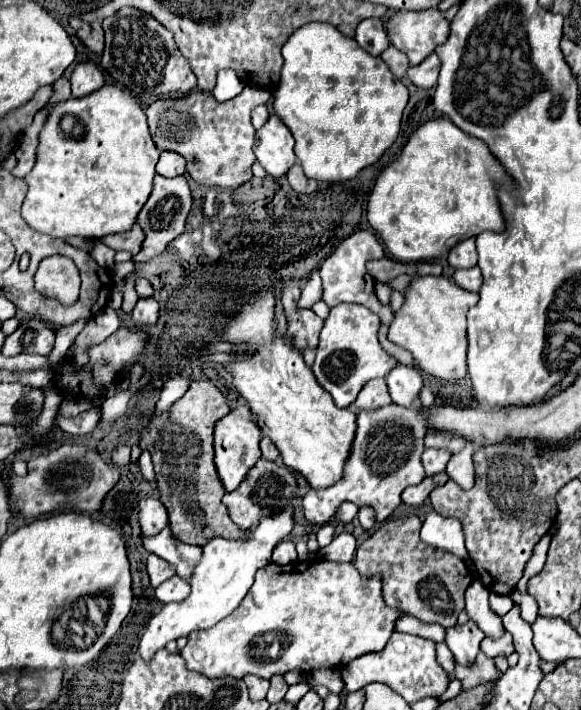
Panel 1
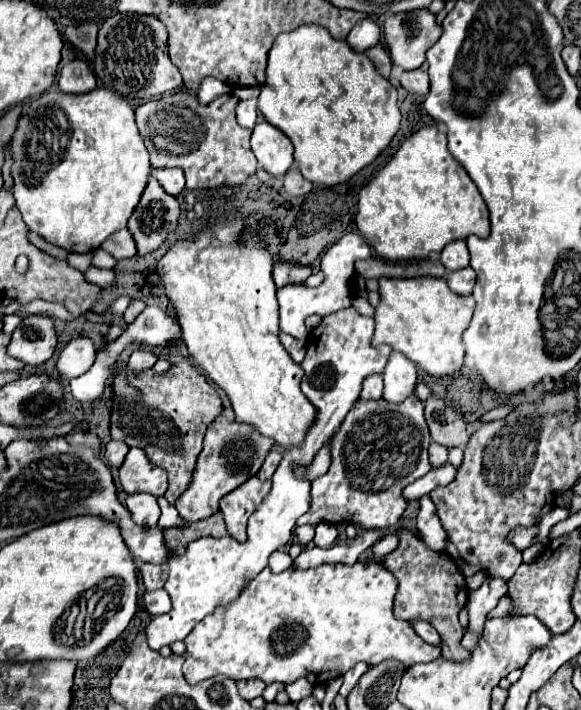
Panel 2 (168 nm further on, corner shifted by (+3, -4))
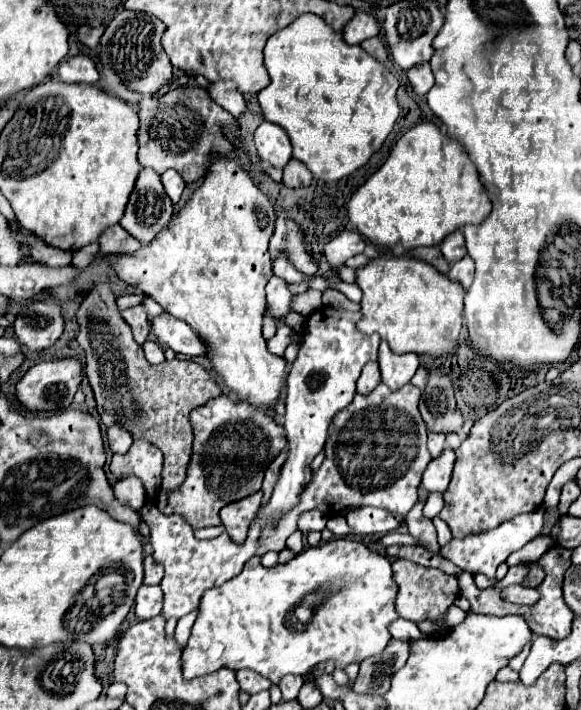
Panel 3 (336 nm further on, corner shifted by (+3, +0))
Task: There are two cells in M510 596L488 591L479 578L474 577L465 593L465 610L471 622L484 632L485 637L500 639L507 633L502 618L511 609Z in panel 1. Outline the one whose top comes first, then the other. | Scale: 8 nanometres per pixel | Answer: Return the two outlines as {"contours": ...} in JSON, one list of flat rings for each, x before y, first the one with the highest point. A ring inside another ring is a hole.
{"contours":[[[474,577,473,582,468,585,465,593,465,610,471,622,484,632,485,637,500,639,503,633,507,633,501,616,498,616,492,608,488,591,479,578]],[[490,592,488,595,490,602,490,608,498,614,498,616,501,616,503,618,504,614,508,613,511,609,511,603,512,600,510,596,504,596,504,594,496,594,495,592]]]}

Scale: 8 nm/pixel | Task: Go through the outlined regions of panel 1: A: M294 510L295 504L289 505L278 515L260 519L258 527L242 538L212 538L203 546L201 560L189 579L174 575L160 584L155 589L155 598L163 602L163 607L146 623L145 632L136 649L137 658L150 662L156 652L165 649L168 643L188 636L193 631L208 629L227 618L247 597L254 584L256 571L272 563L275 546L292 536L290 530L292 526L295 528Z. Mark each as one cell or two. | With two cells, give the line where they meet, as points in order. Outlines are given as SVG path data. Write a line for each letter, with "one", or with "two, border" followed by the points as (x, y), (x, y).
A: two, border (189, 579), (188, 585), (190, 590), (188, 595), (177, 602), (168, 602), (163, 605)

